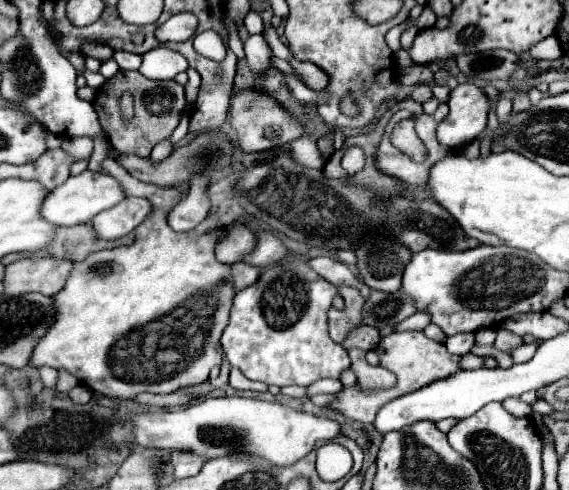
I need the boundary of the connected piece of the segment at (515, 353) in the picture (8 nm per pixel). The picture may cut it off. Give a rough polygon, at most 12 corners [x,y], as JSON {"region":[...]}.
{"region":[[541,342],[515,346],[511,350],[513,362],[525,362],[533,356]]}

